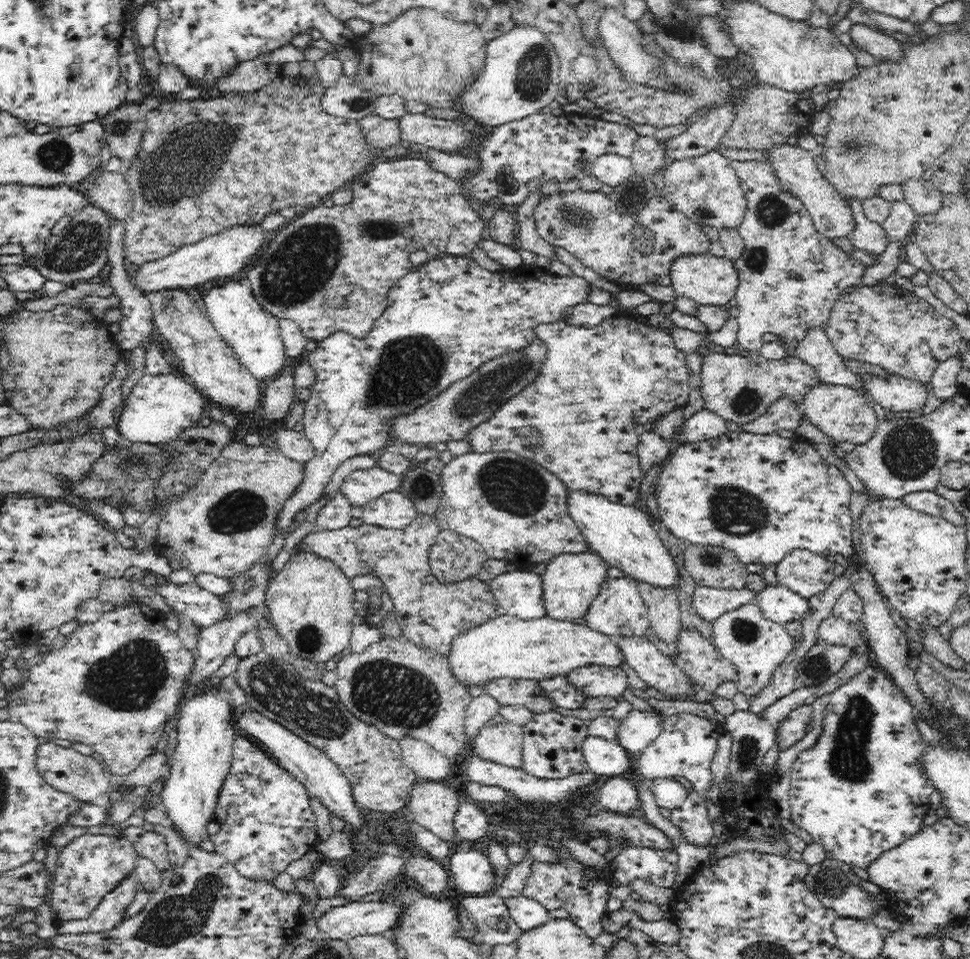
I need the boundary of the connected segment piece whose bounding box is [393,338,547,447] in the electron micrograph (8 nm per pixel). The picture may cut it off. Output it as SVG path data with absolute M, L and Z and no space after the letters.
M532 338L526 346L502 352L500 356L488 358L476 370L463 379L453 382L446 390L440 391L430 402L418 407L412 414L393 422L393 434L404 443L417 446L433 446L450 440L468 440L473 428L492 418L503 404L522 392L540 374L546 360L546 346Z

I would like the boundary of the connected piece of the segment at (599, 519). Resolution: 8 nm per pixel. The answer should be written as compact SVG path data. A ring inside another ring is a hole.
M566 490L566 514L576 523L587 540L591 552L596 553L608 567L623 570L628 577L645 580L650 584L676 584L676 564L652 528L654 519L632 504L620 504L607 496L582 490Z

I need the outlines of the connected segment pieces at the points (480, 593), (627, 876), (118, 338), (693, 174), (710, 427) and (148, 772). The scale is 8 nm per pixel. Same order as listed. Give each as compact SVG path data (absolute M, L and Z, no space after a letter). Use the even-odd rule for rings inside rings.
M418 512L416 518L404 528L382 528L364 523L359 527L348 525L334 530L313 530L294 546L294 550L297 552L295 555L310 553L318 559L334 564L349 578L367 573L379 577L386 586L395 610L397 610L397 621L400 623L403 637L417 646L435 650L435 652L446 656L449 654L450 644L454 636L458 636L458 634L462 634L487 620L494 620L498 613L494 609L496 603L487 583L470 578L448 584L448 582L438 582L432 577L430 567L428 567L428 550L438 534L439 526L434 514Z
M641 844L624 846L607 868L619 886L634 880L646 880L658 888L671 888L679 870L679 854L670 848L652 848Z
M112 219L112 224L109 235L108 246L108 262L110 266L110 286L114 288L113 293L118 295L122 300L122 319L118 322L120 330L114 335L114 341L119 348L126 351L132 351L136 347L140 347L150 337L150 331L154 327L153 311L149 302L148 295L138 289L131 277L126 273L124 265L124 257L122 257L123 239L125 234L125 221Z
M716 150L696 158L667 163L662 171L665 181L662 197L700 227L710 226L718 230L740 227L747 203L730 162Z
M700 409L685 424L683 441L694 442L720 436L728 431L726 420L708 409Z
M157 749L150 752L146 758L140 760L140 764L123 779L132 787L147 789L153 782L160 780L168 773L168 756Z

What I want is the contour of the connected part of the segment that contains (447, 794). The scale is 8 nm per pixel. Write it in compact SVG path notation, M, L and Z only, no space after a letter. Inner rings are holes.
M427 779L413 783L407 801L412 820L450 843L455 840L452 818L458 805L458 792L452 786Z

